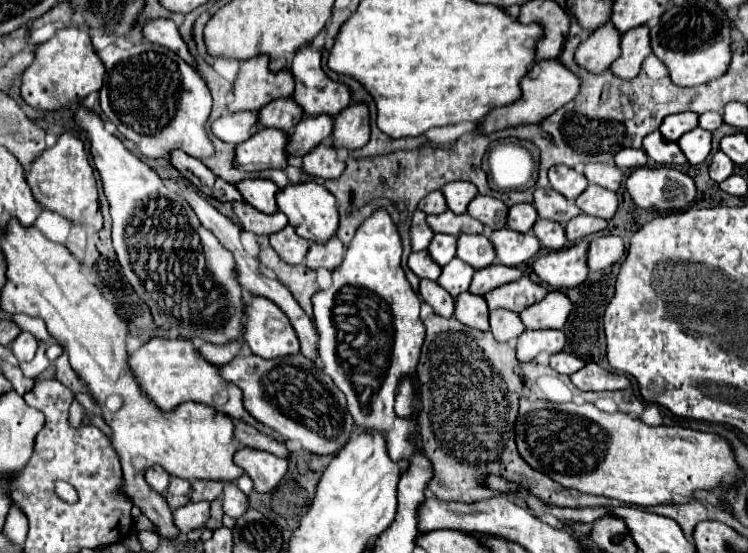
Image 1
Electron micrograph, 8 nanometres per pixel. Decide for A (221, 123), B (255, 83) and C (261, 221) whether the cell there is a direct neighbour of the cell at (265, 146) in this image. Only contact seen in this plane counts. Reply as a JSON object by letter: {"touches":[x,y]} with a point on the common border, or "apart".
{"A":{"touches":[248,138]},"B":"apart","C":"apart"}

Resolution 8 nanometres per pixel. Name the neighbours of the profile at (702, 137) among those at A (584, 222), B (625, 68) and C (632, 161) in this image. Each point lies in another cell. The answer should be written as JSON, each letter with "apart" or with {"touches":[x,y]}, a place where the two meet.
{"A":"apart","B":"apart","C":"apart"}

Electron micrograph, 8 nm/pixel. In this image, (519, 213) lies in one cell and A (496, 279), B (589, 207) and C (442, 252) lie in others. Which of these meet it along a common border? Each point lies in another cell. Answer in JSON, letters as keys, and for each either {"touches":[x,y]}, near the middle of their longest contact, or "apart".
{"A":"apart","B":"apart","C":"apart"}

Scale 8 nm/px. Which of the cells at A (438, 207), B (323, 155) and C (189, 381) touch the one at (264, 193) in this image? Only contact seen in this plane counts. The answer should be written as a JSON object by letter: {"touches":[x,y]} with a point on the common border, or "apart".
{"A":"apart","B":"apart","C":"apart"}

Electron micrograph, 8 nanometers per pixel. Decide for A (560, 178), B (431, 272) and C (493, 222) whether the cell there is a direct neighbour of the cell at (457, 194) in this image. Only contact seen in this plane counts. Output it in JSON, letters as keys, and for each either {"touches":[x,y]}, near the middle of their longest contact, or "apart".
{"A":"apart","B":"apart","C":{"touches":[471,200]}}

